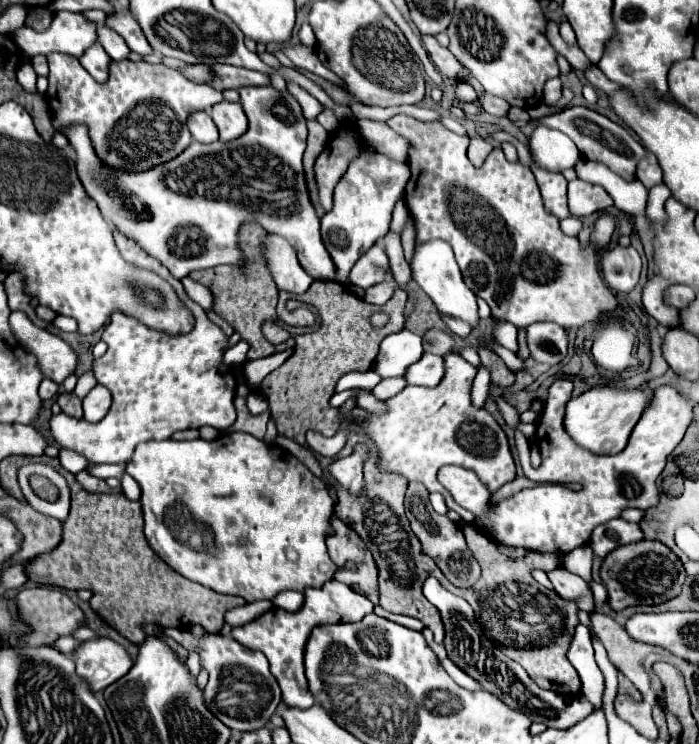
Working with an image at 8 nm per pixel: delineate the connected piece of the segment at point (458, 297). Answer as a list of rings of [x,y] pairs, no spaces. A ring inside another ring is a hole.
[[[432,240],[428,244],[422,244],[416,248],[414,258],[412,258],[412,278],[422,286],[422,290],[432,298],[436,308],[444,316],[452,318],[462,318],[468,322],[472,328],[478,328],[478,306],[476,306],[476,296],[472,290],[464,284],[460,268],[454,260],[454,252],[444,240]]]

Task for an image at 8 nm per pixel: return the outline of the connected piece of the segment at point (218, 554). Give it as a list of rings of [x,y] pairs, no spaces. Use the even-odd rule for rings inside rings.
[[[244,432],[220,434],[210,442],[202,438],[184,442],[150,440],[134,450],[126,472],[142,488],[144,536],[150,548],[188,580],[256,602],[274,600],[284,590],[318,588],[334,578],[336,566],[324,542],[330,532],[334,502],[326,484],[296,456],[282,452],[280,446],[266,444]]]

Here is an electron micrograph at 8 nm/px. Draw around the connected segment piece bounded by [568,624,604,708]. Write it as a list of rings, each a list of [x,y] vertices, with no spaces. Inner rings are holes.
[[[586,626],[576,628],[576,636],[568,650],[568,660],[576,668],[580,680],[582,680],[582,696],[594,706],[602,706],[602,694],[604,694],[604,676],[594,660],[594,648],[590,640],[590,630]]]

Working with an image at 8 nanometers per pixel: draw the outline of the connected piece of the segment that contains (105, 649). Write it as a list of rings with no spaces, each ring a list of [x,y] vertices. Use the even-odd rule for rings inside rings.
[[[108,638],[82,642],[82,646],[74,652],[74,660],[76,674],[88,680],[92,692],[104,690],[118,678],[126,676],[134,666],[130,652]]]

